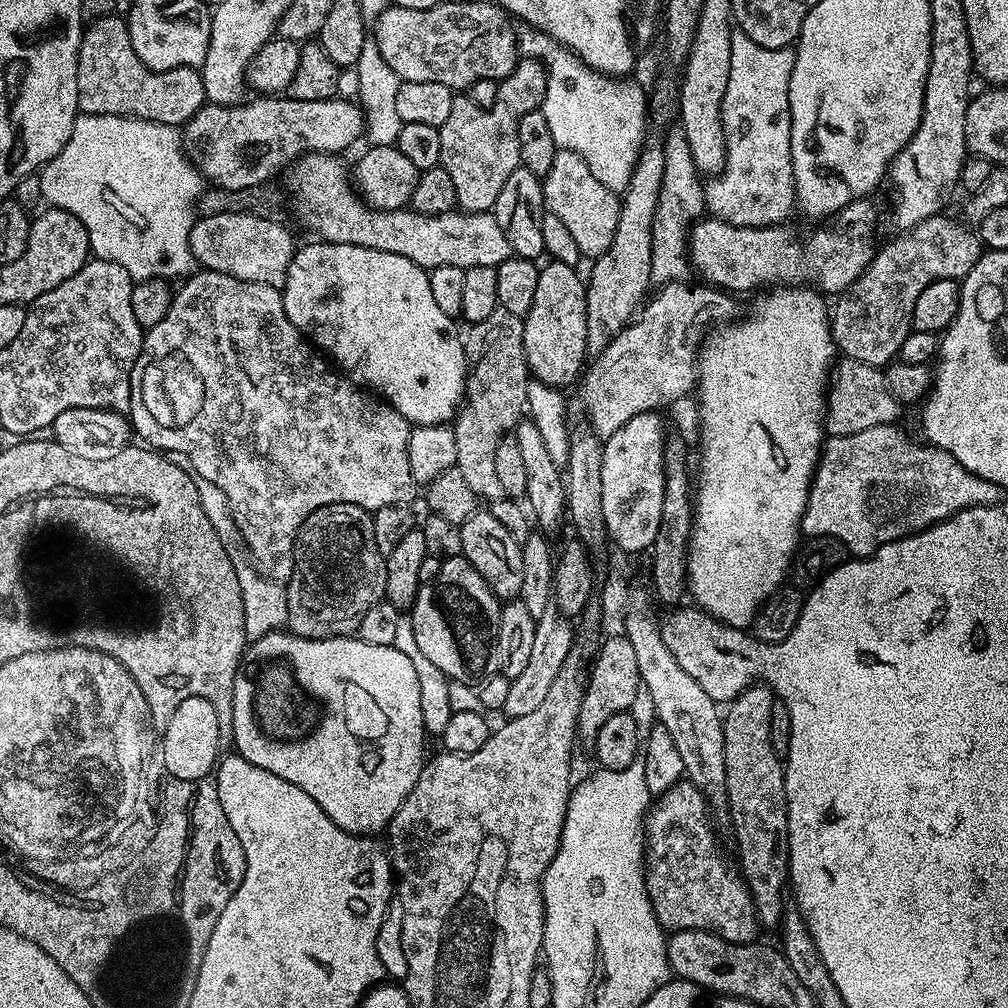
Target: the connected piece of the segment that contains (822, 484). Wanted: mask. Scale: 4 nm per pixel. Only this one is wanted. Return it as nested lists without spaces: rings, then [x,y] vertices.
[[[896,424],[870,426],[870,430],[858,430],[858,434],[825,439],[820,460],[816,463],[816,472],[812,475],[806,510],[800,519],[801,533],[808,538],[838,538],[853,557],[863,558],[873,556],[882,546],[901,540],[903,536],[912,536],[915,532],[948,520],[962,510],[991,506],[1005,499],[1005,489],[994,482],[986,482],[986,478],[970,474],[970,470],[946,454],[946,450],[916,440],[911,440]]]

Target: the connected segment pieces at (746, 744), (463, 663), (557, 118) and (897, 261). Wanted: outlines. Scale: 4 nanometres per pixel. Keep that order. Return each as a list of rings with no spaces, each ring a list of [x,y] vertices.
[[[763,682],[753,683],[745,692],[737,691],[733,695],[730,703],[727,705],[726,711],[723,713],[724,721],[724,757],[726,758],[726,794],[728,795],[728,820],[732,824],[732,832],[736,835],[736,848],[740,851],[740,860],[738,859],[738,867],[740,875],[744,877],[750,898],[754,902],[754,910],[756,911],[756,919],[760,921],[761,929],[775,929],[780,921],[784,918],[786,905],[784,905],[784,892],[786,896],[786,885],[789,883],[788,878],[788,803],[786,802],[786,782],[784,781],[784,760],[774,750],[774,746],[770,742],[770,714],[774,714],[774,706],[778,703],[777,697],[771,688]]]
[[[463,554],[443,561],[438,576],[428,583],[421,583],[420,593],[410,609],[412,615],[412,640],[416,648],[449,681],[460,680],[469,686],[483,682],[499,673],[498,630],[500,629],[501,601],[486,586],[482,574],[474,570]]]
[[[521,27],[516,34],[516,43],[521,57],[535,54],[548,69],[542,111],[557,149],[578,154],[602,186],[619,193],[622,178],[631,173],[640,156],[644,120],[646,124],[645,89],[643,92],[632,78],[606,76],[589,68],[569,48],[559,47],[537,28]]]
[[[944,214],[931,216],[918,222],[918,226],[896,234],[900,236],[894,237],[885,248],[883,245],[865,272],[837,299],[840,301],[837,302],[836,308],[834,304],[830,312],[832,340],[847,359],[857,360],[879,369],[893,363],[912,327],[914,302],[918,302],[918,294],[922,294],[922,290],[926,290],[930,282],[963,281],[965,274],[974,266],[974,262],[978,262],[982,254],[979,235],[966,227],[959,219],[958,221],[947,220],[946,217],[947,215]]]

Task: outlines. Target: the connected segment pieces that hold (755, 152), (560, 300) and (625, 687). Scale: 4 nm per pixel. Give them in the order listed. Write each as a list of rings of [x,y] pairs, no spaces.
[[[733,31],[730,46],[730,82],[722,98],[722,130],[726,138],[726,162],[720,173],[707,181],[704,203],[715,219],[747,228],[780,226],[796,208],[796,183],[790,154],[790,74],[795,51],[758,46],[745,32]]]
[[[552,260],[540,268],[534,306],[524,321],[524,353],[528,372],[551,388],[575,385],[585,367],[588,350],[588,289],[577,269]]]
[[[622,634],[612,636],[600,648],[600,653],[596,656],[596,662],[592,666],[592,673],[587,673],[584,686],[584,697],[582,706],[578,710],[576,719],[576,735],[582,741],[595,741],[598,730],[602,730],[602,725],[614,714],[622,714],[629,711],[636,700],[636,695],[641,695],[642,685],[640,683],[640,671],[638,662],[634,655],[634,650],[630,647],[630,642]]]

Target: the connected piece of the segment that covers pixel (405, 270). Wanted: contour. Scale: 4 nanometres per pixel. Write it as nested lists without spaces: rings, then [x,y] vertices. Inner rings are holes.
[[[316,243],[320,244],[293,251],[282,289],[286,318],[325,357],[335,361],[343,375],[383,397],[408,419],[409,425],[448,424],[464,398],[468,361],[464,358],[461,333],[456,333],[457,321],[442,314],[438,302],[434,302],[428,272],[410,262],[410,258],[402,258],[402,254],[353,244]]]

